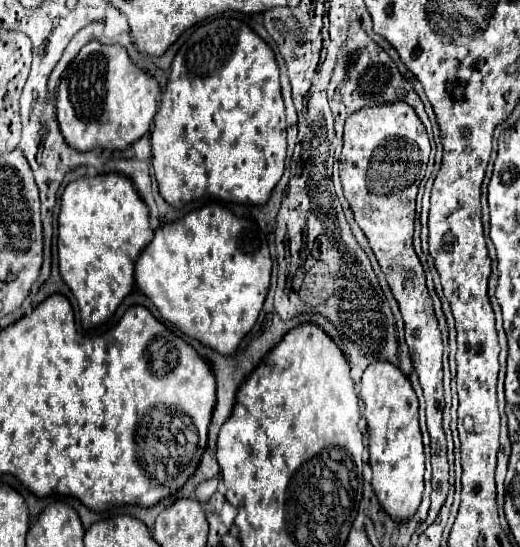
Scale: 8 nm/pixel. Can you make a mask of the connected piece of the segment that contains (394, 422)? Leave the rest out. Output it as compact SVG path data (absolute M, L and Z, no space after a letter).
M388 361L372 363L360 381L360 399L364 401L364 417L368 421L368 433L370 433L370 467L372 467L372 489L376 493L378 503L382 509L396 521L396 523L408 523L424 493L424 449L422 449L422 435L418 427L418 399L416 393L408 381L408 377L394 367Z

